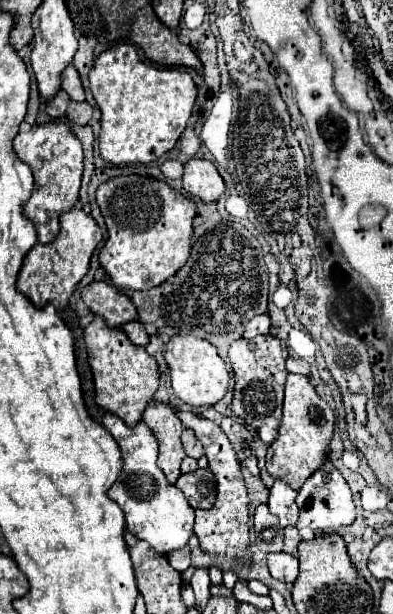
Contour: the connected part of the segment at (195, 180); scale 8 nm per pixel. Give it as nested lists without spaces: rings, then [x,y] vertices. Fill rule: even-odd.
[[[190,159],[184,163],[184,191],[204,203],[218,201],[224,193],[224,179],[208,159]]]

